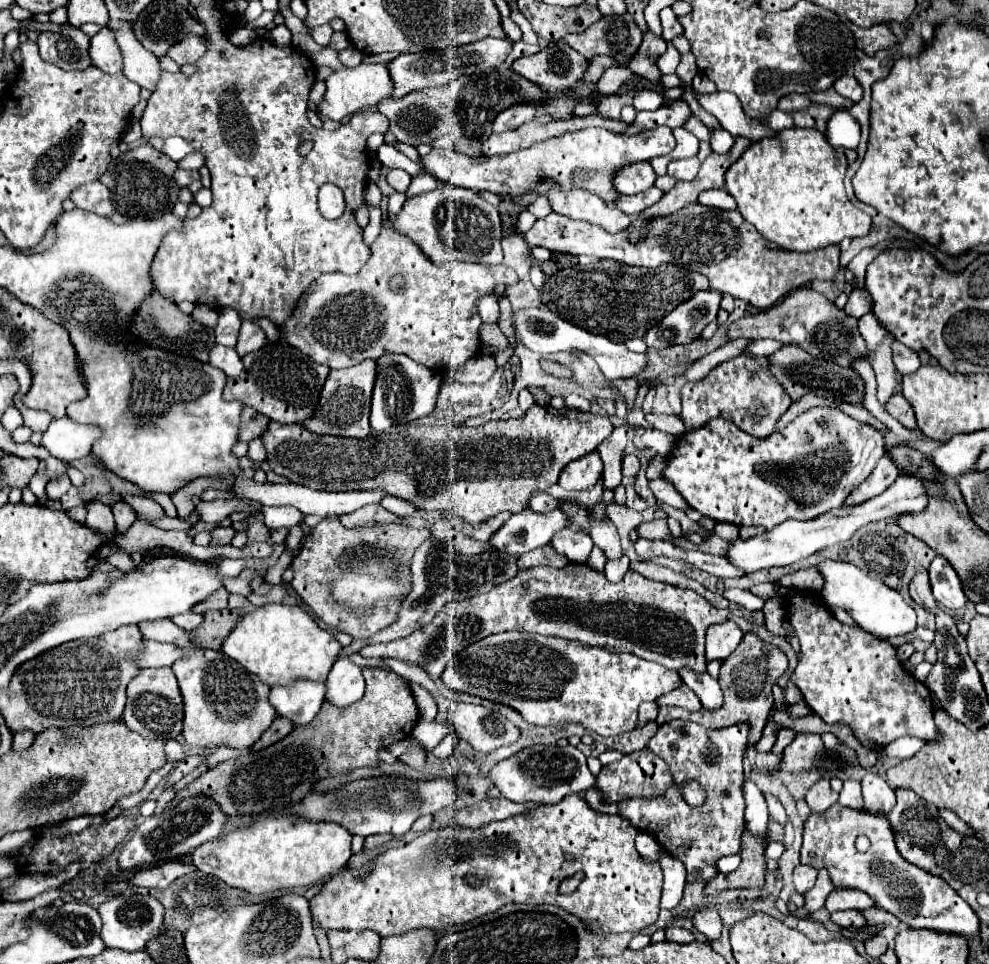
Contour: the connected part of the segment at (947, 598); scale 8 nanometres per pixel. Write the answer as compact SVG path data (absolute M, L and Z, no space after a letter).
M936 556L930 564L930 584L934 598L940 606L954 610L954 608L962 608L968 602L956 570L942 556Z

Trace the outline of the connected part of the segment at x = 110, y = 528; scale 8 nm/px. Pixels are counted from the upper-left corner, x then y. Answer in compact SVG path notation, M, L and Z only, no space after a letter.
M90 500L86 502L88 518L86 526L96 532L114 532L114 514L108 504L102 504L100 500Z

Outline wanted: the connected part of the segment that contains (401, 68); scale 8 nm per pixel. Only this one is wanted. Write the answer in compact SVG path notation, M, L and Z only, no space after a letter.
M482 38L478 42L458 46L458 48L430 50L430 52L418 52L418 54L400 54L386 64L386 68L390 70L390 78L394 82L392 96L400 98L400 96L406 96L408 92L414 92L414 90L420 90L420 88L444 86L458 76L470 76L470 74L478 74L478 72L496 68L496 66L504 64L510 48L512 48L510 40Z

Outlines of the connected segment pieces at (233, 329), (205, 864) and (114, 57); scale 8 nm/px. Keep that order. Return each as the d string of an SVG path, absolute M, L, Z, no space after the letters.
M220 310L220 318L218 318L218 326L216 326L216 342L222 346L234 348L240 324L242 324L242 320L236 314L236 310Z
M278 816L262 818L244 830L236 830L224 836L222 842L212 840L198 846L192 860L200 872L218 876L230 888L260 896L276 890L322 884L328 876L346 866L348 858L352 856L350 842L352 834L348 834L348 830L344 830L340 824Z
M102 28L92 40L90 40L90 58L96 68L100 68L106 74L122 74L122 54L116 44L114 32L108 28Z

